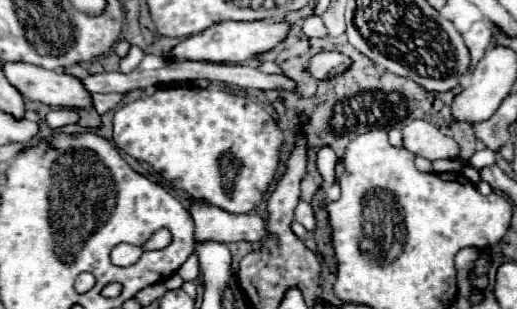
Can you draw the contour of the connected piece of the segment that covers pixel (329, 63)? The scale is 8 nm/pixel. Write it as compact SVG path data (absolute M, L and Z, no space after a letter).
M320 52L310 60L310 72L314 78L330 78L344 72L352 60L338 52Z

